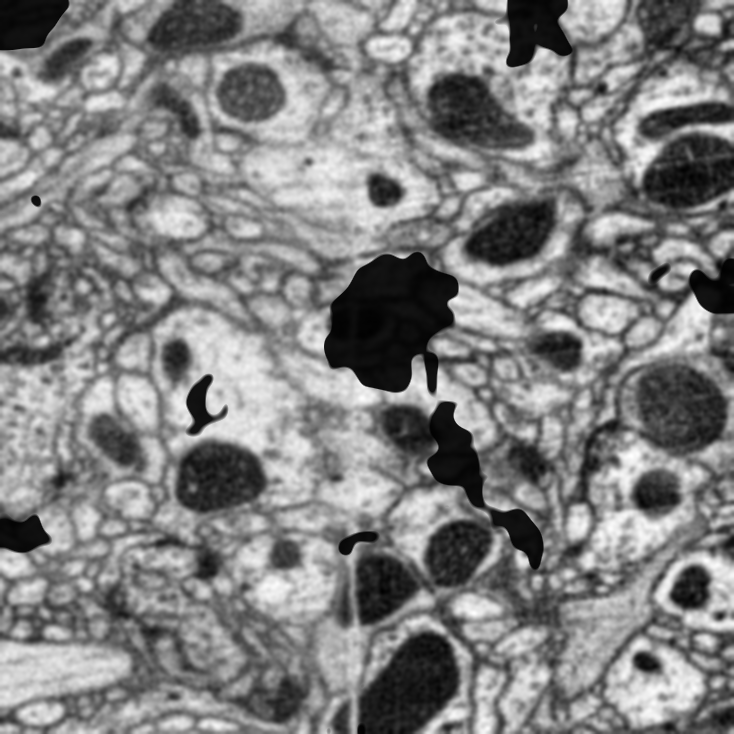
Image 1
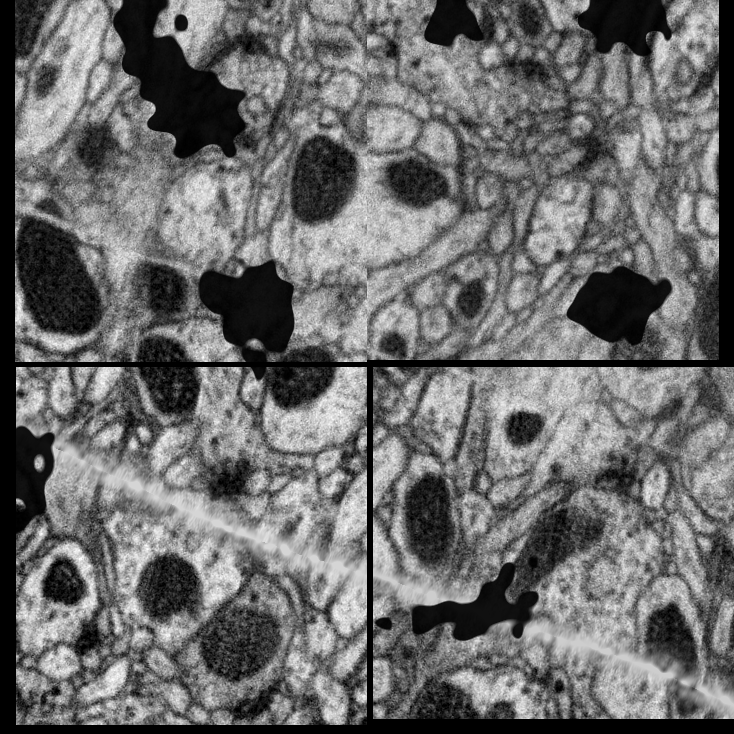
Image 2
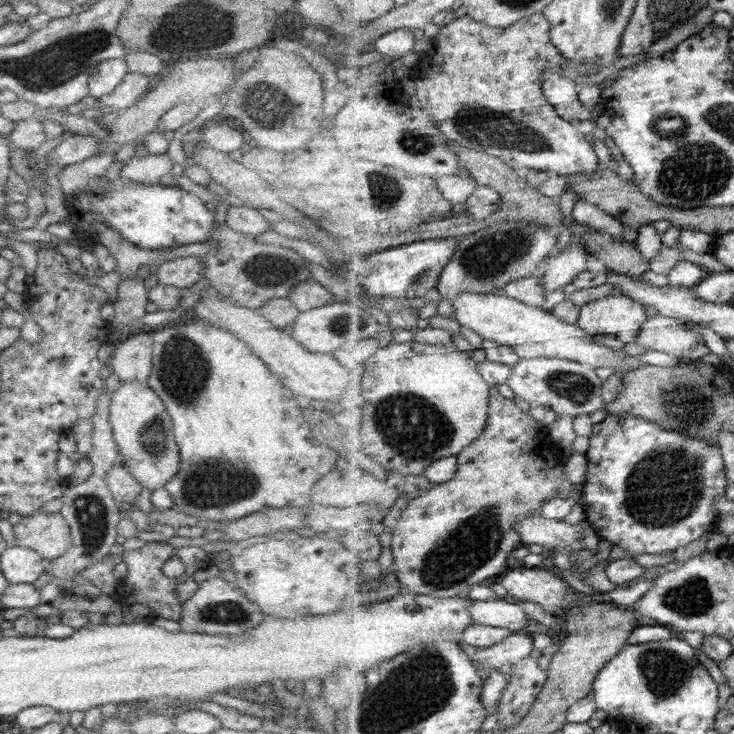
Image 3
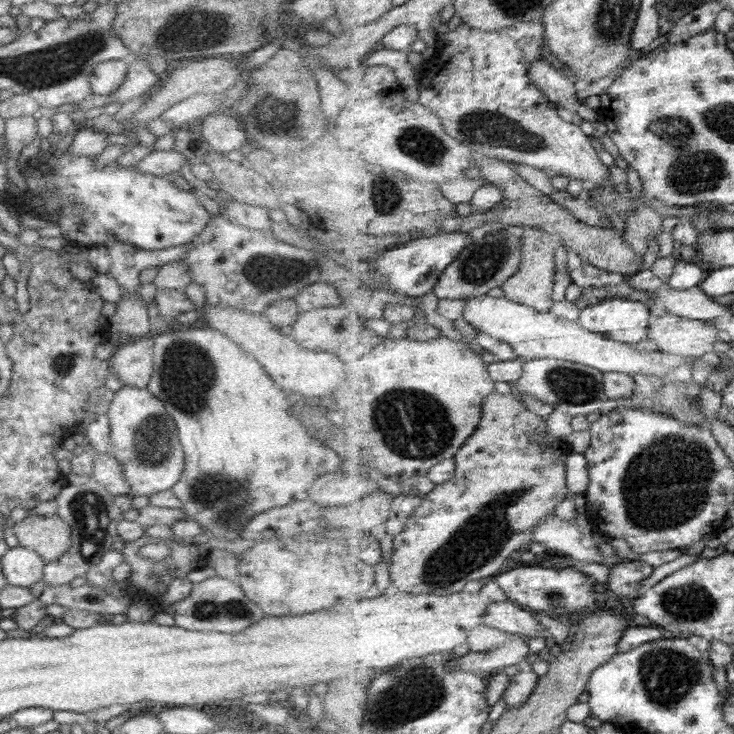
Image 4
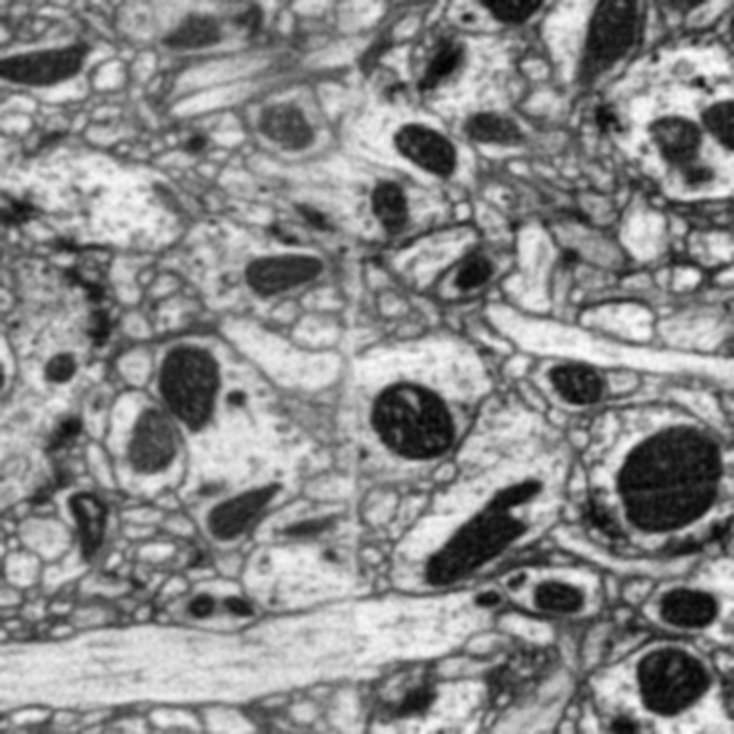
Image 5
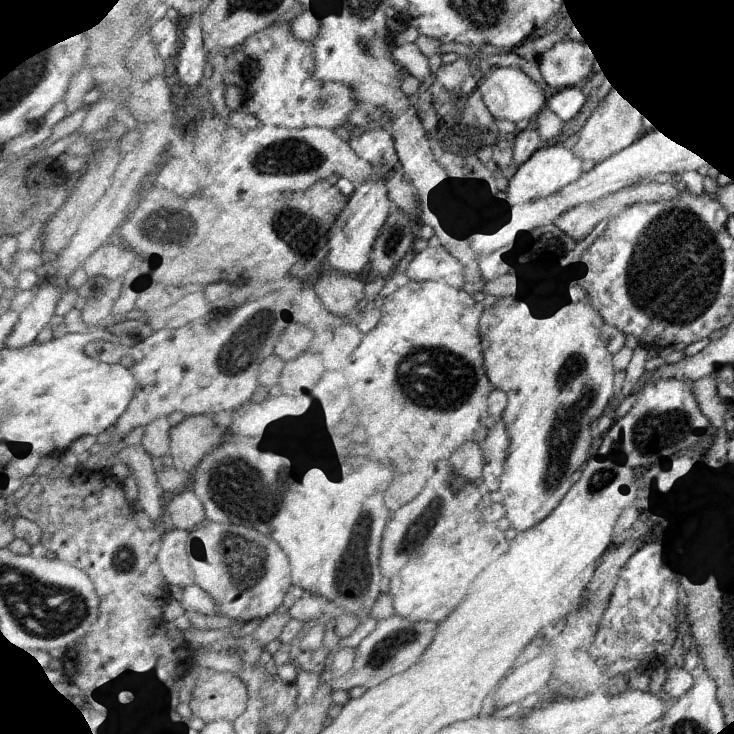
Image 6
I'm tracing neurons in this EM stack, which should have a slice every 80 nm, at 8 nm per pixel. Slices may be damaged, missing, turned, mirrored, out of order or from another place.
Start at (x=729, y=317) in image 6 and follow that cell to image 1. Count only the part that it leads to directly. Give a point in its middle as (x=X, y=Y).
(x=643, y=495)

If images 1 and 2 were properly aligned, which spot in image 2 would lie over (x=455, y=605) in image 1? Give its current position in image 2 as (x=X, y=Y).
(x=120, y=355)

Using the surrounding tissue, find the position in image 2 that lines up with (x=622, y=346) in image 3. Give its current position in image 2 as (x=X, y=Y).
(x=319, y=606)

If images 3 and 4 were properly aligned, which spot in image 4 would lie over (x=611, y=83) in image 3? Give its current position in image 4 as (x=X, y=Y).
(x=611, y=83)

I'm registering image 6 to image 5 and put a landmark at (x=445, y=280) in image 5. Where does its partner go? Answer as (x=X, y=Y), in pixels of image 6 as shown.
(x=376, y=250)

